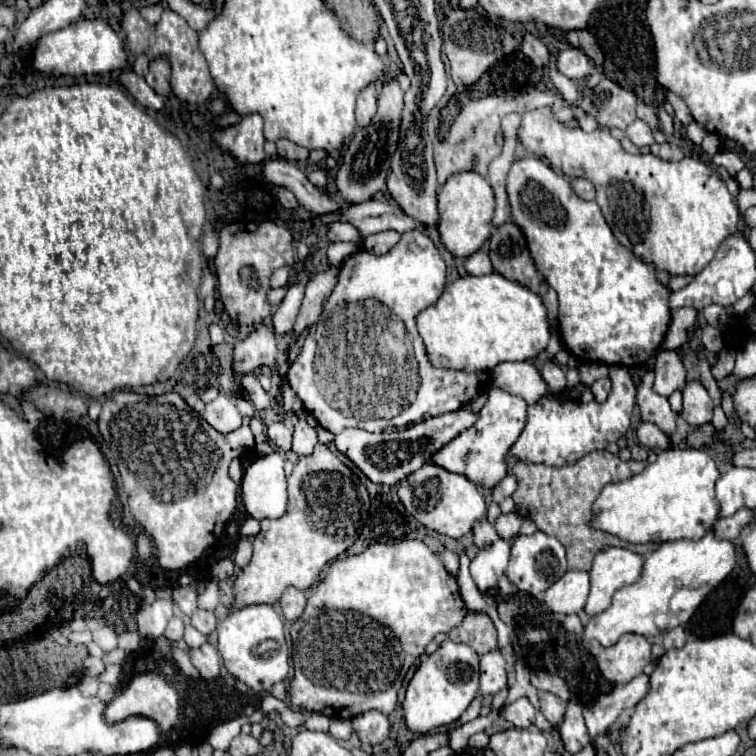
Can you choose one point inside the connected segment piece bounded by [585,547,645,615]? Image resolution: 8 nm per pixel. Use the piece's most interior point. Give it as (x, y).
(613, 568)

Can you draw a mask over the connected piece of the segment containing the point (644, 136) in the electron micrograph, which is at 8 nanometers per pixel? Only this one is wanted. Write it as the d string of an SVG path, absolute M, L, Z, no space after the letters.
M641 119L633 121L633 123L625 129L625 137L629 137L637 147L645 147L645 145L653 145L653 143L655 143L649 125L645 125Z

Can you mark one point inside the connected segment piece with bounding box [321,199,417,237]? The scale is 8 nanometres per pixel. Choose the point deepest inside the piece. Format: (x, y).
(372, 216)

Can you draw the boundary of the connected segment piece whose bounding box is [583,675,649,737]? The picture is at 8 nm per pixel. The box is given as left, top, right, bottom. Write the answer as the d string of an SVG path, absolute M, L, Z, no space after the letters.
M637 675L625 685L615 685L609 693L601 695L593 705L583 709L583 717L587 723L587 729L593 737L599 733L605 733L607 727L625 711L635 707L649 689L649 677Z

